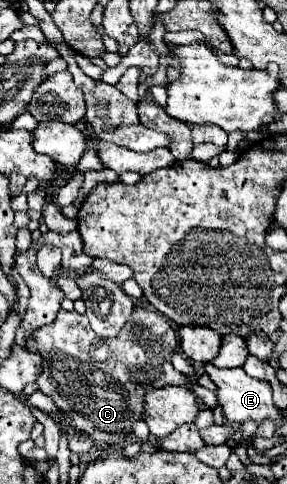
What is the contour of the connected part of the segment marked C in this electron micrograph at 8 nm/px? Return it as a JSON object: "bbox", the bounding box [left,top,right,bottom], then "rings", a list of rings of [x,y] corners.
{"bbox":[27,307,177,447],"rings":[[[135,307],[131,319],[113,339],[97,337],[85,315],[61,309],[51,325],[39,327],[31,339],[27,339],[27,347],[43,357],[43,373],[37,379],[39,391],[53,399],[59,411],[73,421],[77,431],[83,431],[83,435],[99,447],[111,447],[129,439],[133,435],[133,423],[143,419],[143,395],[155,387],[171,385],[171,355],[177,351],[177,335],[165,315],[145,307]]]}

